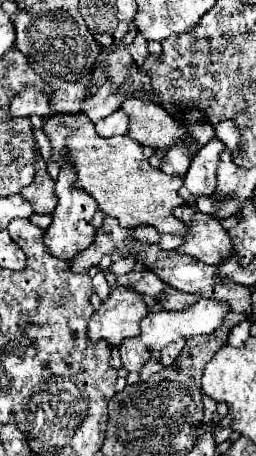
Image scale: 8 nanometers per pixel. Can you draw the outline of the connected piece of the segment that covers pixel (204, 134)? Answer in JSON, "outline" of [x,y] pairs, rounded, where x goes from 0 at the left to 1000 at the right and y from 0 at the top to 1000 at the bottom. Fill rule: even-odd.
{"outline":[[[785,270],[742,276],[754,300],[785,316],[809,316],[832,300],[844,300],[824,274]]]}

